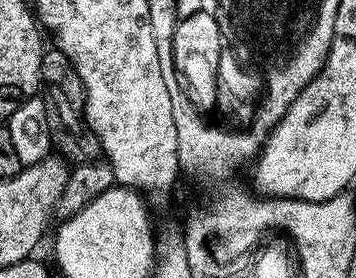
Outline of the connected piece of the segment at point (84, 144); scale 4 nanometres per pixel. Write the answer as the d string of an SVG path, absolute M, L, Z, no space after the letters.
M45 48L40 79L53 150L73 166L101 160L100 140L98 135L94 135L94 131L88 126L87 117L84 116L86 91L82 79L78 79L78 71L74 71L74 63L70 63L70 59L66 59L60 49Z

